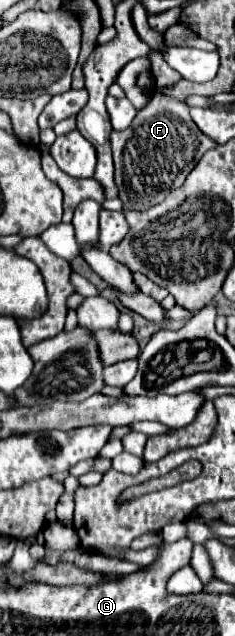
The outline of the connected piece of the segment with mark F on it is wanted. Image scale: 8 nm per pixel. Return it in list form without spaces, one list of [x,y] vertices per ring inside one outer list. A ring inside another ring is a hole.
[[[151,50],[149,52],[151,72],[157,80],[157,88],[153,94],[153,102],[143,108],[131,126],[121,132],[111,134],[111,148],[113,148],[113,160],[115,160],[115,182],[119,188],[119,198],[123,200],[123,206],[129,208],[131,204],[139,204],[141,210],[159,204],[165,200],[165,196],[181,184],[187,174],[197,166],[197,162],[203,158],[203,154],[217,146],[213,138],[209,138],[205,132],[199,130],[199,126],[191,120],[187,104],[181,104],[177,100],[171,100],[171,96],[165,94],[167,88],[175,86],[175,82],[181,80],[181,74],[163,60],[161,52]]]

